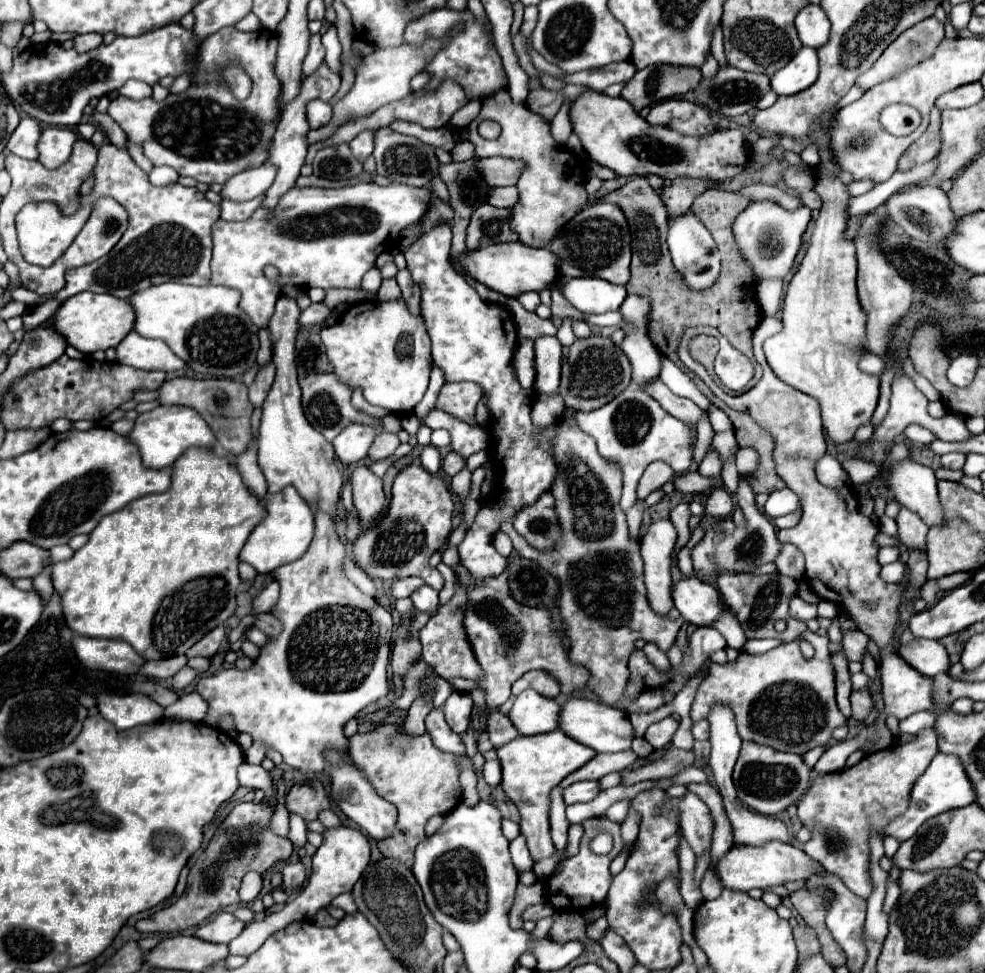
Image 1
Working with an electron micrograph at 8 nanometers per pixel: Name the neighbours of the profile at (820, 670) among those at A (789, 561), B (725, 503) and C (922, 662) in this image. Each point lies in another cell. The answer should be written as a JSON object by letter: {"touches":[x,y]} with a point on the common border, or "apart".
{"A":"apart","B":"apart","C":"apart"}

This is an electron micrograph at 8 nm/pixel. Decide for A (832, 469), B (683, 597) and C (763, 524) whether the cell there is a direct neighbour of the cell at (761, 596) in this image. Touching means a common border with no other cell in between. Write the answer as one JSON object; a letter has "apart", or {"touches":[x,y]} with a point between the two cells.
{"A":"apart","B":{"touches":[722,597]},"C":{"touches":[733,573]}}

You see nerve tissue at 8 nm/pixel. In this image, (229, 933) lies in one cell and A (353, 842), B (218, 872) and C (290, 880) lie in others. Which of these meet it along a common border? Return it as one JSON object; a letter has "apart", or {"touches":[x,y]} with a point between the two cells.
{"A":{"touches":[238,935]},"B":{"touches":[210,917]},"C":"apart"}

